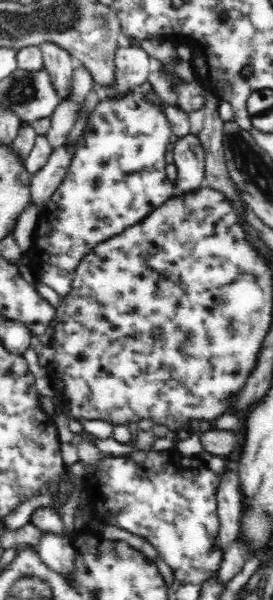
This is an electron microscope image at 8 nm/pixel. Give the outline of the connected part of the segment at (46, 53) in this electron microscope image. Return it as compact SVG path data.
M44 42L40 49L44 68L50 76L51 84L56 88L60 100L63 100L68 93L68 89L71 88L71 78L77 63L70 52L67 52L65 48L55 44L55 42Z

